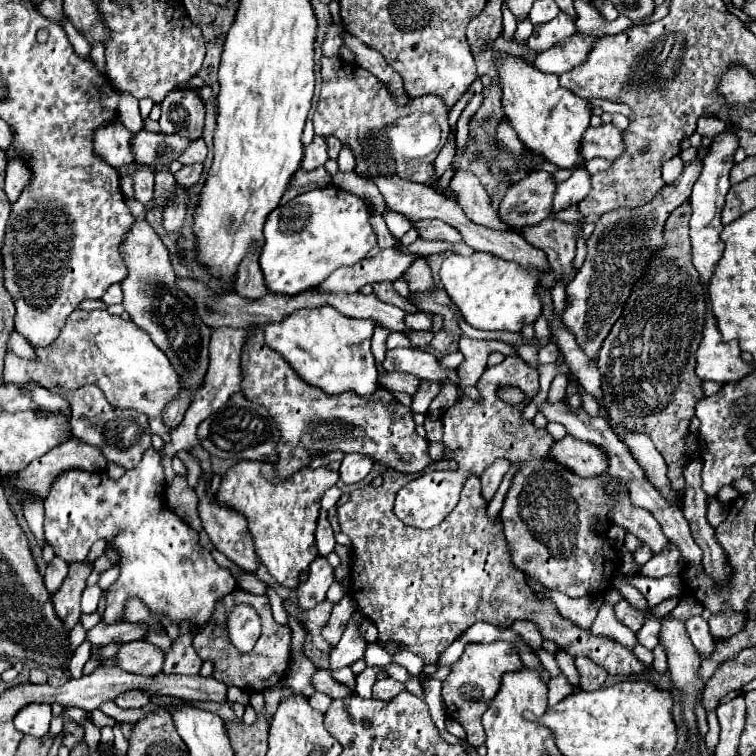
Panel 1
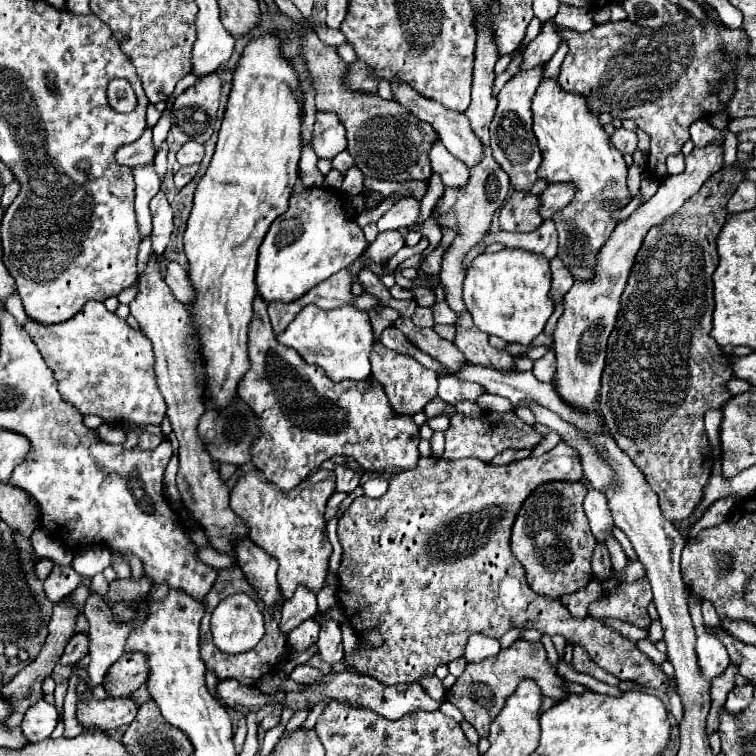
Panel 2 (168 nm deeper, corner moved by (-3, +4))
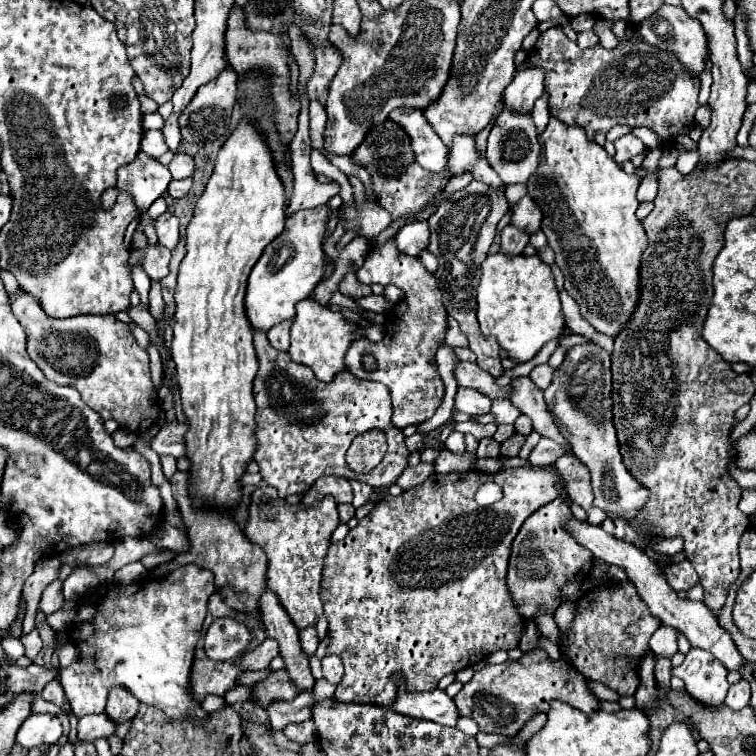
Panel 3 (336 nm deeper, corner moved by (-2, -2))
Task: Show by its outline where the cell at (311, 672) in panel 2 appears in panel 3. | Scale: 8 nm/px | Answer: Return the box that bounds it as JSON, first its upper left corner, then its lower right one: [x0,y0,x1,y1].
[253,671,297,709]

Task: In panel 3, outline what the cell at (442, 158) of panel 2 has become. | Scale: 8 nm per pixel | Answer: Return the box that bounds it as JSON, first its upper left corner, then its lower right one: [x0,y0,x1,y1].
[389,107,447,171]

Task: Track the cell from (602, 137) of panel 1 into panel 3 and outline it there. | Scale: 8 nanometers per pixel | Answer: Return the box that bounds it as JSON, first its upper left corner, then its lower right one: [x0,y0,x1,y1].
[615,133,645,163]

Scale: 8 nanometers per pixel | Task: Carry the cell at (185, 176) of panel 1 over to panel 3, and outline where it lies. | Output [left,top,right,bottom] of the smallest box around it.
[167,177,193,199]

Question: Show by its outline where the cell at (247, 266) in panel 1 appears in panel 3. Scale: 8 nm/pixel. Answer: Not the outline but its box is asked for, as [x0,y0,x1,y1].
[253,331,409,499]

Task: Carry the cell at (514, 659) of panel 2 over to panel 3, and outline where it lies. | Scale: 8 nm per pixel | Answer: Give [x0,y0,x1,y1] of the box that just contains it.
[455,649,599,735]

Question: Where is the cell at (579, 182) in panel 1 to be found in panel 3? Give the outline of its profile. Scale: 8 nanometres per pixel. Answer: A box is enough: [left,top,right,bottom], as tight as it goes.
[509,195,541,235]

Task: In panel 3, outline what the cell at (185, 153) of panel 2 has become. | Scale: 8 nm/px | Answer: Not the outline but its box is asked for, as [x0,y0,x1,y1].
[167,153,195,179]

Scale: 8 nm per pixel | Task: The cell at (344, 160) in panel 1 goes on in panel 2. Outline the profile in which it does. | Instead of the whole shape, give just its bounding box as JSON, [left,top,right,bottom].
[340,165,364,197]

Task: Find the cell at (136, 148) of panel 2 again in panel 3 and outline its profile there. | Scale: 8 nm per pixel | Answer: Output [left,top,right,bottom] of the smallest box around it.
[117,153,171,215]

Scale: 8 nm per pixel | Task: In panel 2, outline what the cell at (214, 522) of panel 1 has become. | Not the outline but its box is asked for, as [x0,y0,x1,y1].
[236,539,282,607]

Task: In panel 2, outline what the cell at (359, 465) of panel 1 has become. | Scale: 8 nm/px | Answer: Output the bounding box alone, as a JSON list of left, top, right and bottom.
[334,465,360,493]

